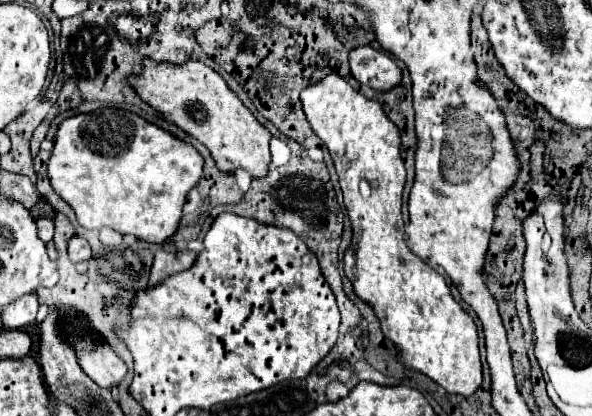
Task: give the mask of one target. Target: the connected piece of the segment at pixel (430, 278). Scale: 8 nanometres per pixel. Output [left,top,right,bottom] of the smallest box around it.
[300,74,482,394]

